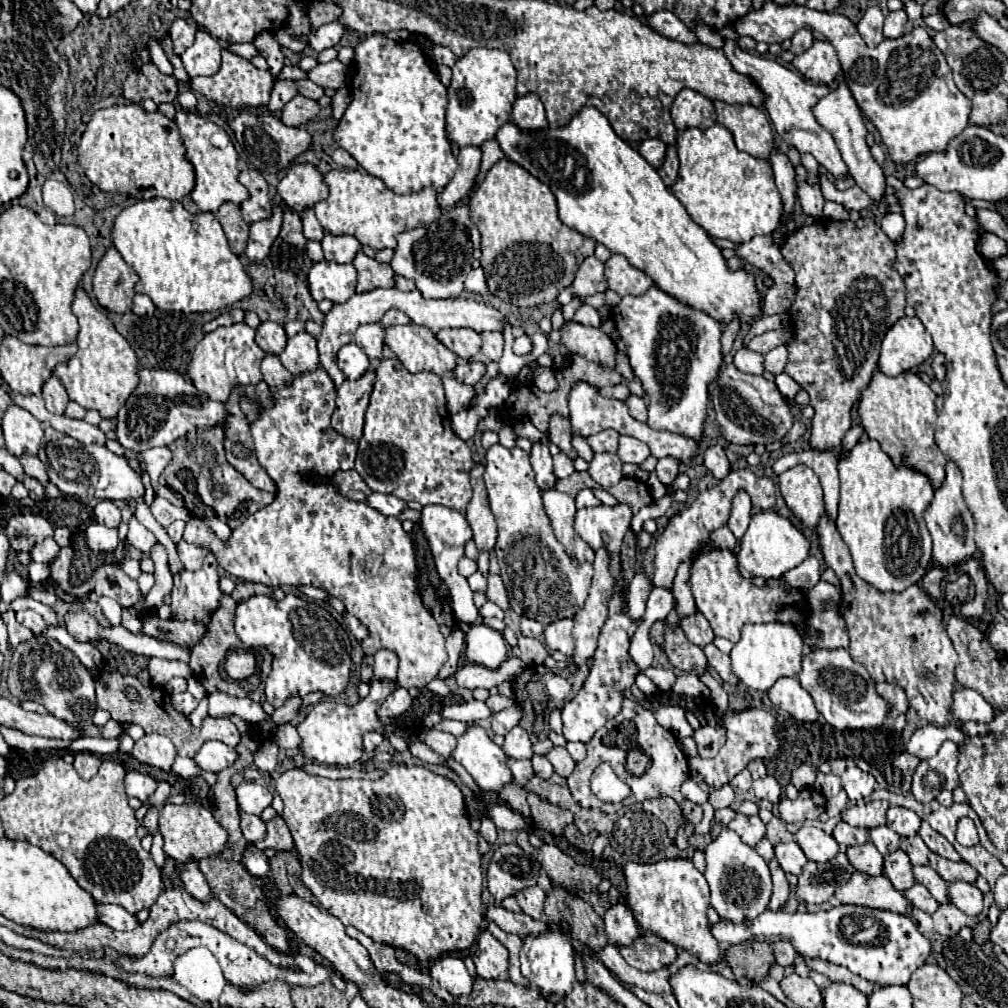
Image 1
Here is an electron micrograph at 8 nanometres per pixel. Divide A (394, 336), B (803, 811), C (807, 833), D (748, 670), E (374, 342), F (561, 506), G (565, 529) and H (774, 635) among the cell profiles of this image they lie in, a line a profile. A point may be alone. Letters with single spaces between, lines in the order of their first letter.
A
B
C
D H
E
F G

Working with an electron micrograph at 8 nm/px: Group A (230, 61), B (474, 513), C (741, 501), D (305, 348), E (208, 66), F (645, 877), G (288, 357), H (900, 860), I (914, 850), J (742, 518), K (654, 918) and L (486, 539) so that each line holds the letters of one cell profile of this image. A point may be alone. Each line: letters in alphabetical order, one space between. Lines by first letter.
A
B L
C J
D G
E
F K
H
I

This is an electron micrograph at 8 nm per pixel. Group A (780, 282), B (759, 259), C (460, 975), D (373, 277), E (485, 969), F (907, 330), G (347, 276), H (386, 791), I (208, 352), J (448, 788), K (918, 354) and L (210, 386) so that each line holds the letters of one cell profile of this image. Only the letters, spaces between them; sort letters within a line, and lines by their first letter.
A B
C
D
E
F K
G
H J
I L

